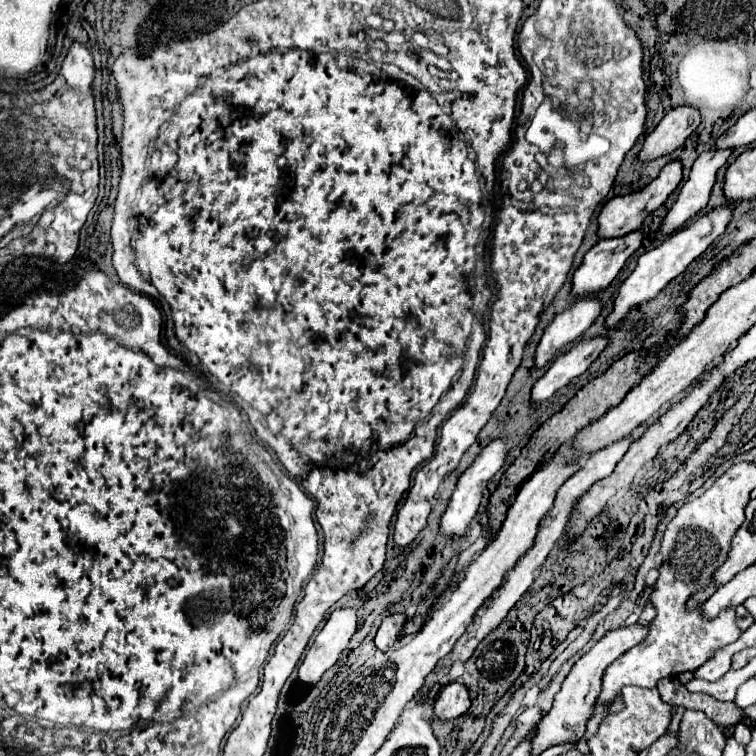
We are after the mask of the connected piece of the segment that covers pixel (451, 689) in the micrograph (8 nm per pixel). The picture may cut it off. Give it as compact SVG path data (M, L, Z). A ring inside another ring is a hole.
M461 682L445 684L435 698L435 716L441 720L453 720L465 714L471 706L469 692Z

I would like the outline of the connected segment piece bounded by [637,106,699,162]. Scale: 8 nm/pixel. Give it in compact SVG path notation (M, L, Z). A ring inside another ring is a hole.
M677 106L665 114L659 126L647 134L643 148L639 152L639 162L653 162L673 150L681 148L683 142L699 126L699 112L689 106Z

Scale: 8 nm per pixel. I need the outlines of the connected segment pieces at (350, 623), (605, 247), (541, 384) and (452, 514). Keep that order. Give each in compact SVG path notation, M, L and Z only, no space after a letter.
M351 608L333 610L323 630L317 634L311 648L305 652L305 658L297 670L301 684L317 684L325 670L329 670L341 652L347 648L349 638L357 626L357 614Z
M641 230L621 238L599 240L583 258L573 274L571 296L583 298L605 290L623 268L625 260L641 246Z
M597 336L597 338L591 338L591 340L583 340L577 346L573 346L569 352L561 354L551 364L551 368L545 372L545 376L539 378L537 384L533 386L531 408L541 406L559 388L567 386L571 380L581 376L593 364L593 360L597 360L597 356L605 348L605 344L607 344L607 338Z
M493 440L489 446L485 446L481 450L481 454L475 458L475 462L459 476L459 482L457 482L457 488L447 504L447 510L443 512L441 516L441 522L439 522L439 530L445 538L455 538L455 536L465 536L465 530L469 526L469 522L475 518L477 510L479 510L479 504L481 504L481 498L483 498L483 492L487 490L487 484L489 480L499 472L499 468L503 466L505 462L505 440Z

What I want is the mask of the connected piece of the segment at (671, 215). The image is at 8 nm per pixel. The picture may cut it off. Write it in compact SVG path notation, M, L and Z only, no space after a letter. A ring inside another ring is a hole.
M707 150L703 152L703 156L697 158L677 202L669 208L667 216L661 220L659 234L663 238L677 232L689 218L693 218L697 212L701 212L707 206L717 170L727 162L731 152L733 150L723 150L723 152Z

